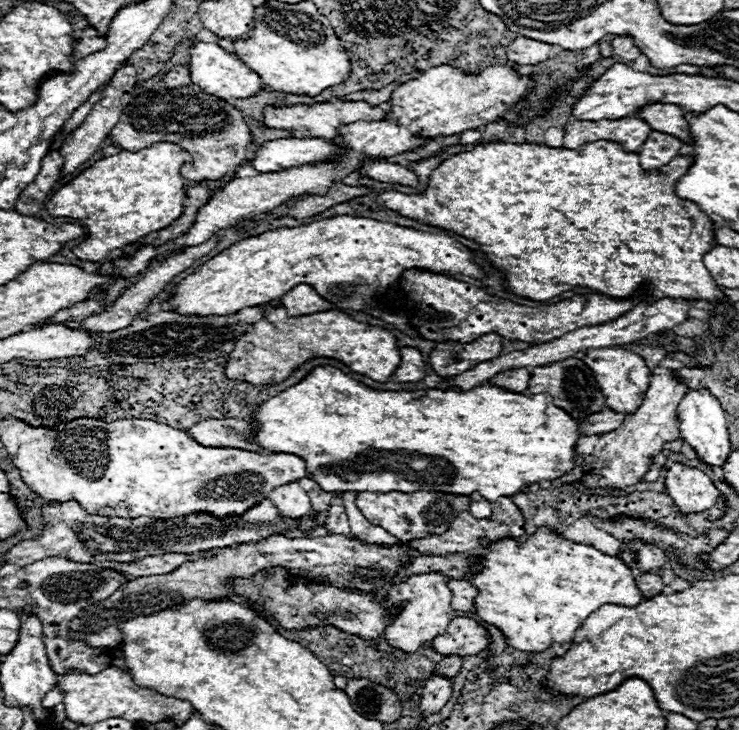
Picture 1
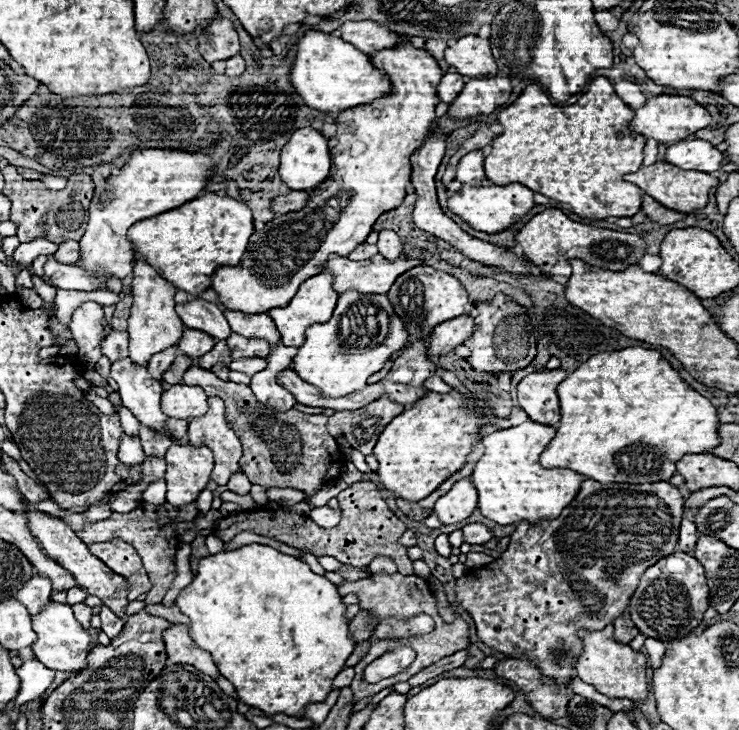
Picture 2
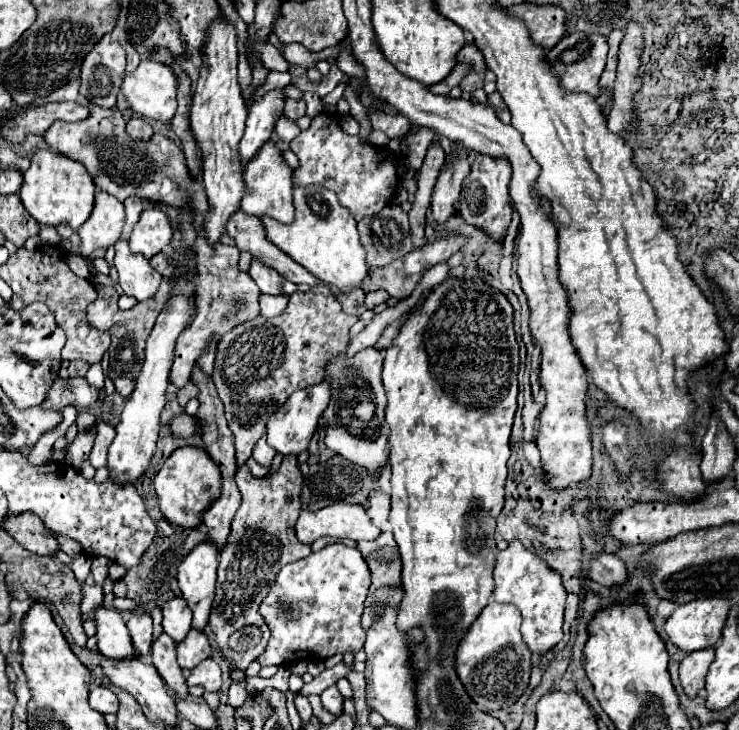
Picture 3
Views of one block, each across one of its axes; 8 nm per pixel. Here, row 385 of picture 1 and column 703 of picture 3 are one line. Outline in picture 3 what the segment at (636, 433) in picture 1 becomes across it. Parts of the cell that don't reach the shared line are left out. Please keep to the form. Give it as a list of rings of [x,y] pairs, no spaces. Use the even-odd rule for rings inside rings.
[[[704,648],[698,652],[690,652],[680,662],[680,682],[688,698],[696,698],[698,690],[704,688],[704,678],[712,660],[714,660],[714,648]]]

